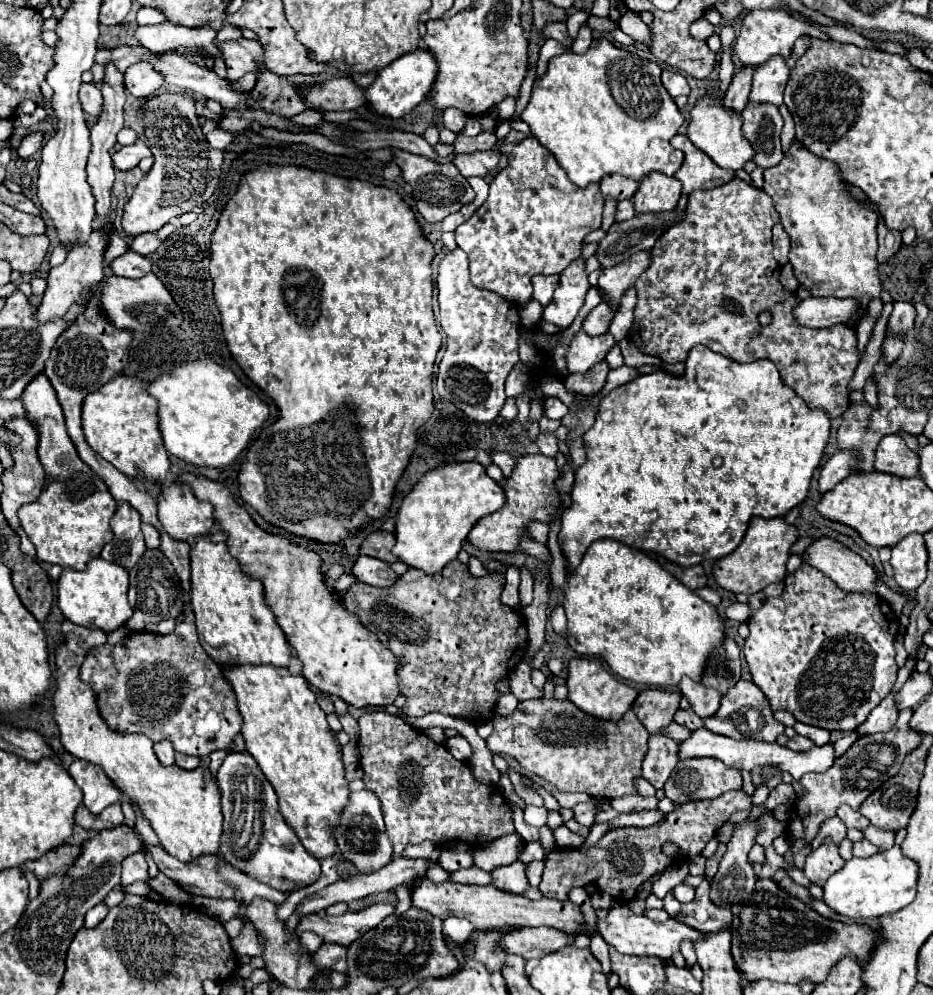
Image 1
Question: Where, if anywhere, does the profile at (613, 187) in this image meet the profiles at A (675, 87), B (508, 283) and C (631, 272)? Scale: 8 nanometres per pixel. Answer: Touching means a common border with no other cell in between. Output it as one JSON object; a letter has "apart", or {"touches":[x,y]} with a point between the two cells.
{"A":"apart","B":{"touches":[601,192]},"C":"apart"}

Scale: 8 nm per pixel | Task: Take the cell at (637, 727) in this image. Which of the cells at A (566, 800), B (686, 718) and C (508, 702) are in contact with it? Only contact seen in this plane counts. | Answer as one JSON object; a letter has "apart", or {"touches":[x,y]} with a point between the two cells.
{"A":{"touches":[576,792]},"B":"apart","C":{"touches":[514,710]}}

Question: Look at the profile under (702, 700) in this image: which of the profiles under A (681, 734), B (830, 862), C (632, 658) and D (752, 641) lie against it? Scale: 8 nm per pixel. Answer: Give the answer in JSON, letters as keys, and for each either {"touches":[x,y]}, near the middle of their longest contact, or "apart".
{"A":"apart","B":"apart","C":{"touches":[690,678]},"D":"apart"}

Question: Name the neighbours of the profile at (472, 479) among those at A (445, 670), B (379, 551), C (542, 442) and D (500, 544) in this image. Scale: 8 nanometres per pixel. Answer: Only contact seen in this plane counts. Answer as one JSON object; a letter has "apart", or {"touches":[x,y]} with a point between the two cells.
{"A":{"touches":[431,573]},"B":{"touches":[393,546]},"C":"apart","D":{"touches":[491,512]}}

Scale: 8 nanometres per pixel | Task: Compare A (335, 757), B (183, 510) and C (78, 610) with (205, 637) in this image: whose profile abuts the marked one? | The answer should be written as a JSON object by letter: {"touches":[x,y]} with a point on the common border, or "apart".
{"A":{"touches":[255,664]},"B":{"touches":[200,536]},"C":"apart"}

